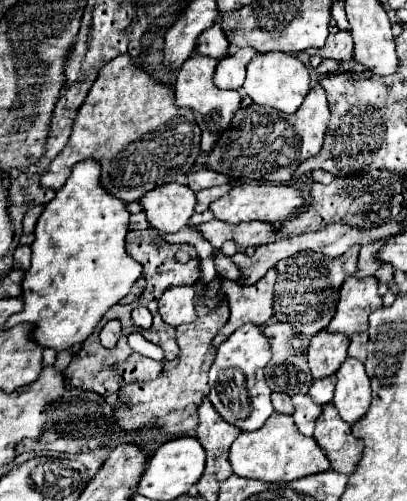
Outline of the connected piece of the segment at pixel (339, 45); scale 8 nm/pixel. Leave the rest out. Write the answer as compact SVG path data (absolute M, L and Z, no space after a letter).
M338 31L336 35L330 35L324 47L308 49L308 55L318 55L322 59L336 59L336 61L352 59L352 35L350 35L350 31Z

